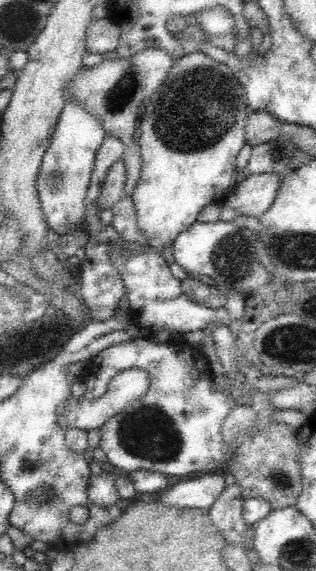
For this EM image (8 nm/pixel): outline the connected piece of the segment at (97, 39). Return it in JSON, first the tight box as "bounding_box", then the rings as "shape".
{"bounding_box":[86,16,120,53],"shape":[[[109,16],[92,19],[86,26],[86,50],[88,53],[106,53],[114,50],[120,40],[120,27]]]}

